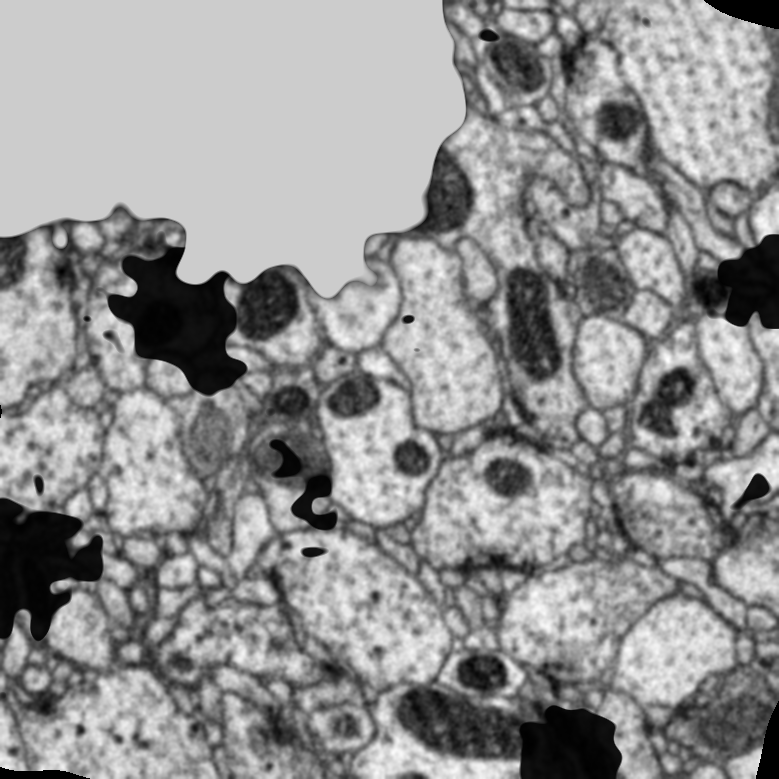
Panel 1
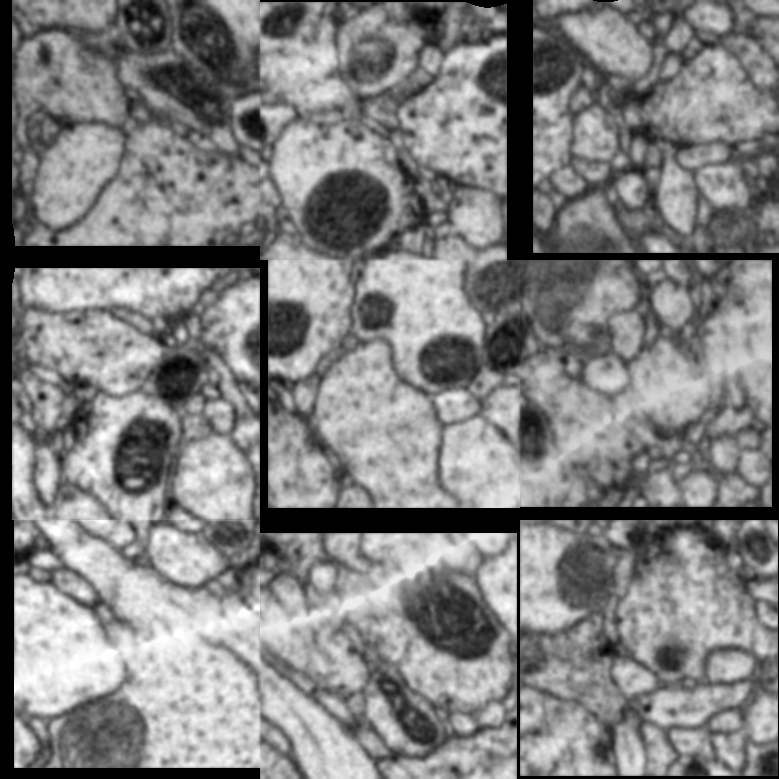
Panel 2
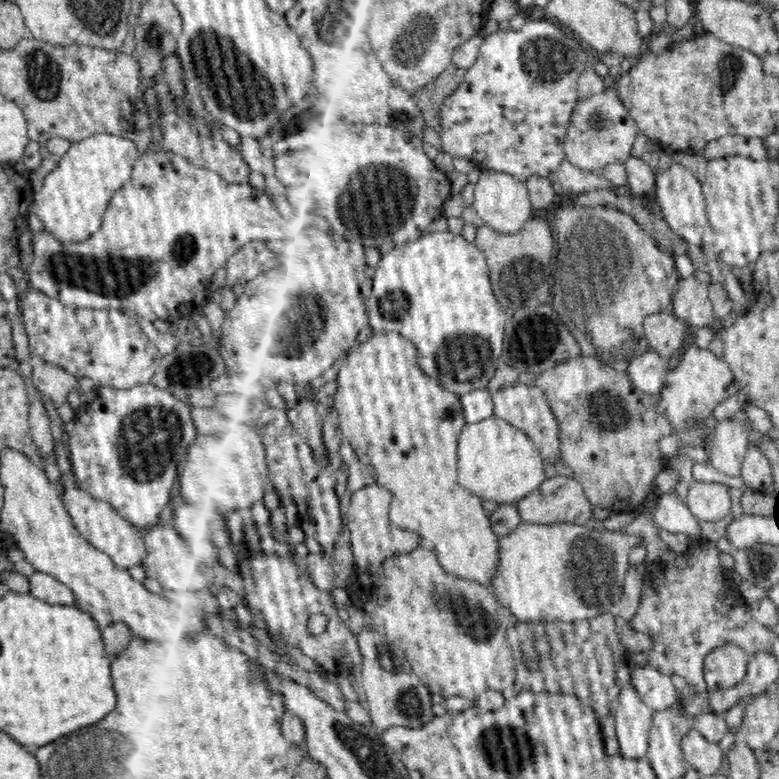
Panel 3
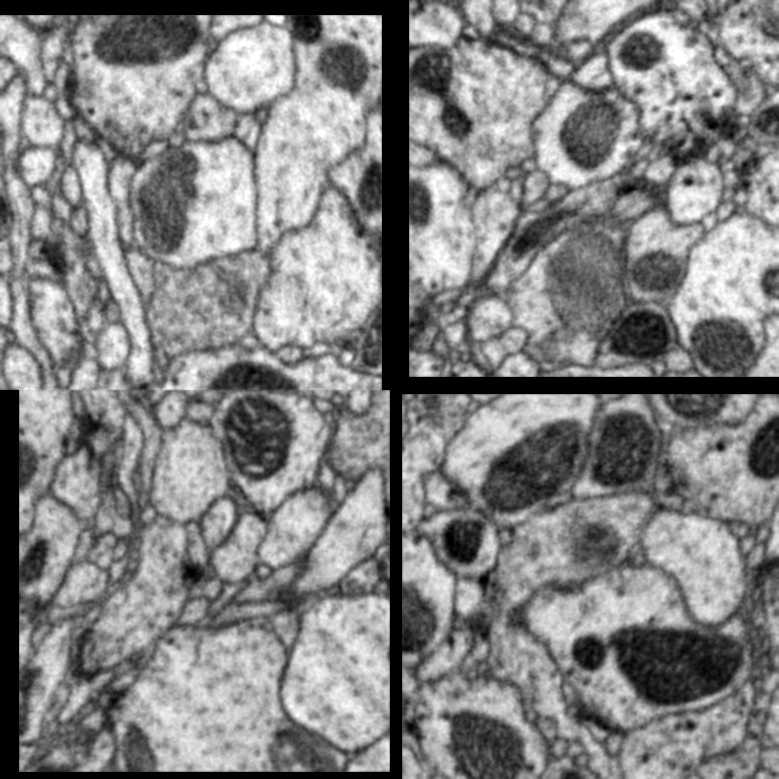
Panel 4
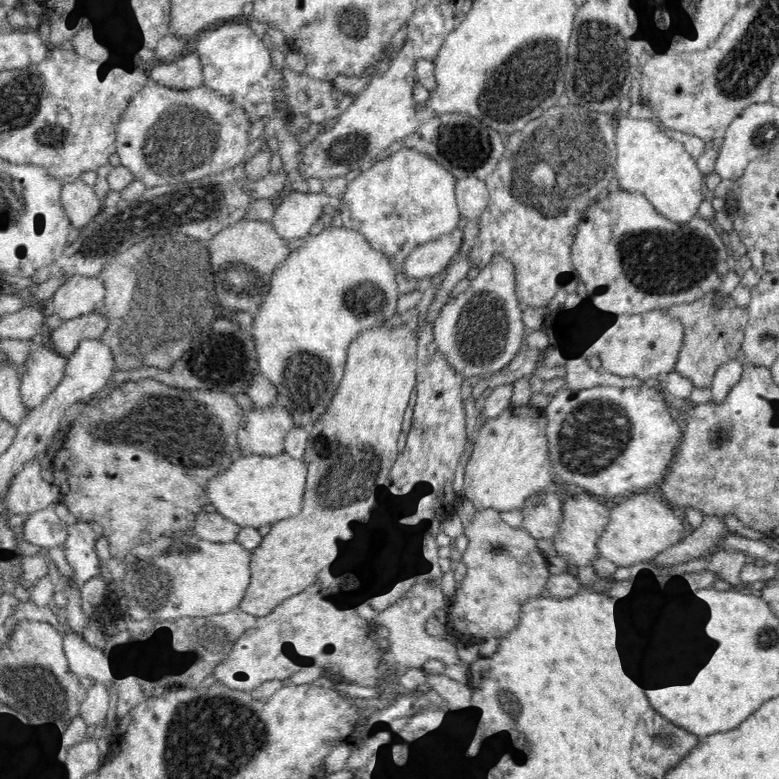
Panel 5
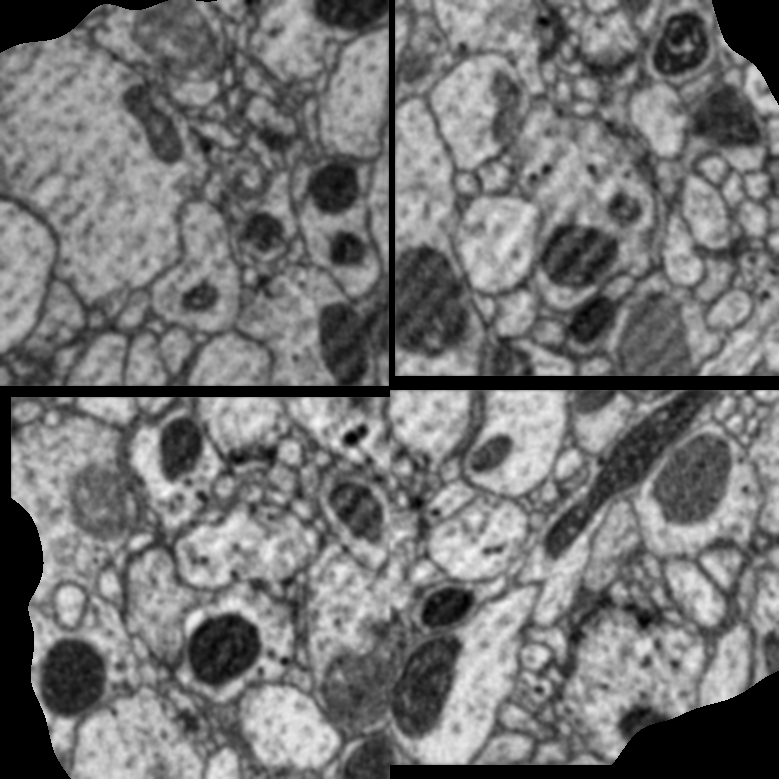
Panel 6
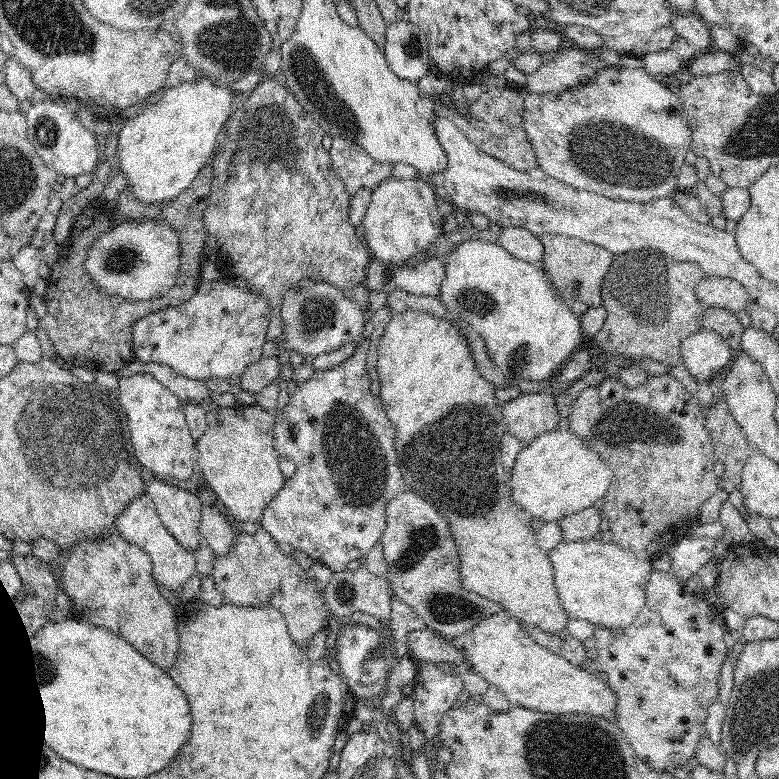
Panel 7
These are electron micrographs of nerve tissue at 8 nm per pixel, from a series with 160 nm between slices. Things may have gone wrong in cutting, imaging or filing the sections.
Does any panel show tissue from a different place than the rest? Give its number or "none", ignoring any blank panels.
none

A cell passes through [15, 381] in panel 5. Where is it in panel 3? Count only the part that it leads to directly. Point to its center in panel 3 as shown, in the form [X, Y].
[729, 448]

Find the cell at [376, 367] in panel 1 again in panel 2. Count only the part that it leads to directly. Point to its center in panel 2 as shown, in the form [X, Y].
[455, 406]

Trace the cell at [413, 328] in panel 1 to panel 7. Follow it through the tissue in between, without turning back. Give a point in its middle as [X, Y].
[449, 435]

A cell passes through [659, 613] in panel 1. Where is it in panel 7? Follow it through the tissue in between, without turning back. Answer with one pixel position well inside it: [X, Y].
[167, 145]

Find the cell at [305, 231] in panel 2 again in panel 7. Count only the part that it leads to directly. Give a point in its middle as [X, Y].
[399, 218]

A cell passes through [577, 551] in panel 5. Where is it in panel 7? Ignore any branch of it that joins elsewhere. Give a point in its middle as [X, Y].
[179, 510]

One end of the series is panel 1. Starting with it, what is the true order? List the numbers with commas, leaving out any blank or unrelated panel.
1, 2, 3, 4, 5, 6, 7

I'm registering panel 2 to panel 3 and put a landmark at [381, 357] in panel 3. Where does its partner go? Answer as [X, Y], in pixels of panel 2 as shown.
[378, 358]

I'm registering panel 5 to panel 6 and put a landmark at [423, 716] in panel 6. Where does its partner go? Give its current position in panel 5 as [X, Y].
[525, 56]

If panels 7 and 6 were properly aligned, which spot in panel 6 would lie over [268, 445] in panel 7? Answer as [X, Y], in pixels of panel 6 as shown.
[283, 405]

